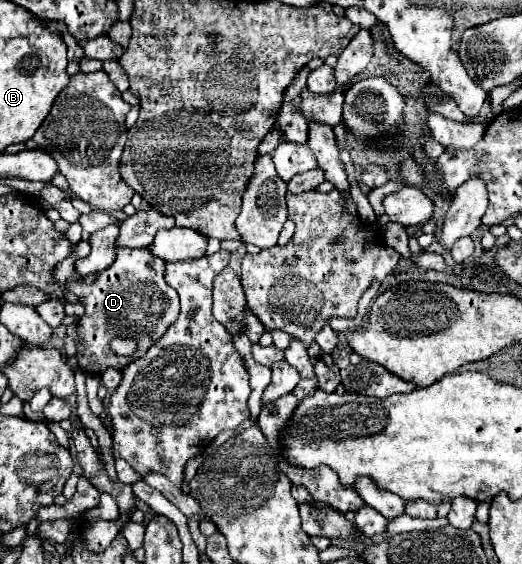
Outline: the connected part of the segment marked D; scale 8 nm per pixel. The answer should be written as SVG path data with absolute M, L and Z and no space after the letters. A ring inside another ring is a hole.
M116 249L116 261L94 275L92 283L84 283L80 279L76 281L68 281L66 289L76 293L82 301L82 305L86 307L84 317L78 321L78 337L82 339L78 343L78 365L92 373L92 375L102 375L108 367L118 367L124 369L130 361L138 359L140 355L146 353L146 349L158 341L166 329L176 321L178 311L180 311L180 303L178 303L178 293L164 281L164 261L160 261L160 257L152 257L150 249ZM114 335L122 335L122 337L136 337L138 339L138 351L132 357L118 357L110 351L110 339Z

